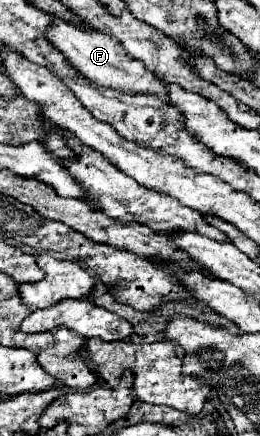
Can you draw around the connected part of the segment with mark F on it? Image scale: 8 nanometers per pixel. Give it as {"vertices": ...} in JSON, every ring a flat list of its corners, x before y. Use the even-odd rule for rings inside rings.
{"vertices":[[53,16,53,24,47,30,47,38,53,42,53,46,57,46,65,58,81,72,87,74,89,80,95,80,101,86,109,86,115,90,127,90,127,92,153,92,159,96,167,96,167,88,163,86,163,82,149,72,143,62,131,58,123,46,119,46,119,42,115,42,115,38,99,32,99,30,81,30,75,28,69,22,63,22,59,18]]}

